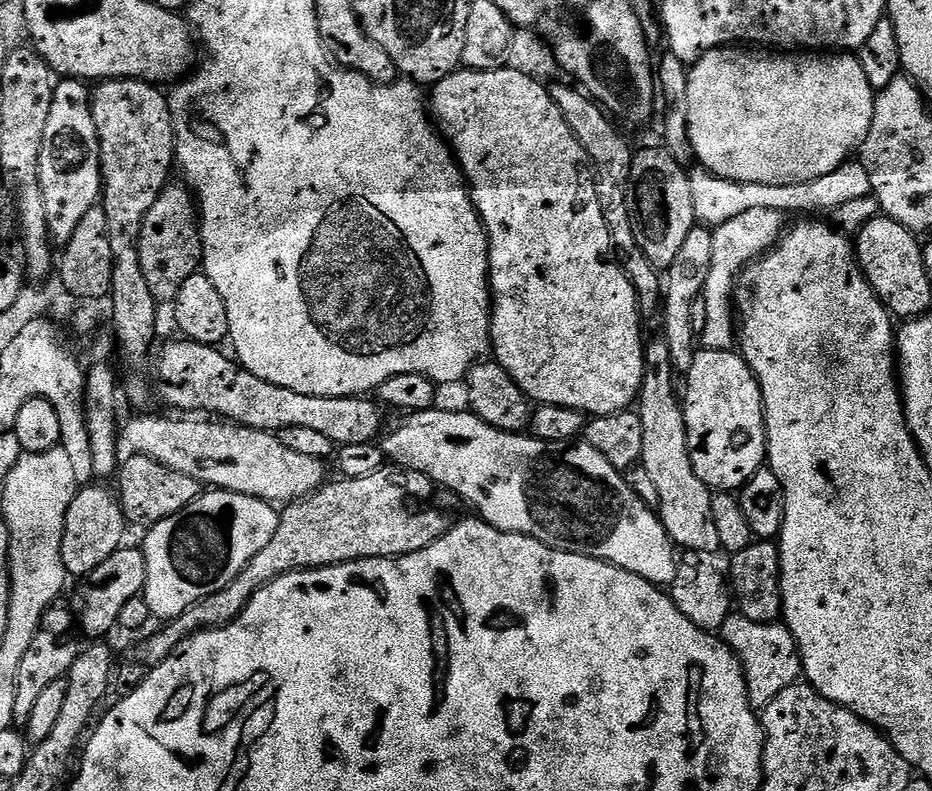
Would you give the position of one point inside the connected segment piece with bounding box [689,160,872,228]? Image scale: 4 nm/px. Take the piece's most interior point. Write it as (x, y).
(716, 200)

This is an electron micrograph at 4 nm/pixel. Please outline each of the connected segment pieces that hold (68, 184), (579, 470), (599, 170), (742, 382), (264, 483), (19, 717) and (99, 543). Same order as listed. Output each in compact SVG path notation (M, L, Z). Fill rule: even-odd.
M64 78L54 88L54 98L50 102L50 119L46 122L46 134L42 138L42 150L40 151L40 185L49 237L53 245L66 245L70 242L74 229L78 227L78 222L82 222L86 210L97 207L102 196L98 130L94 126L92 117L90 88L83 80Z
M437 406L426 410L425 412L417 412L408 414L403 417L404 420L388 437L385 435L384 452L389 456L391 463L398 468L409 468L411 472L418 474L426 474L432 480L432 483L441 489L449 488L456 496L461 496L468 504L473 504L477 508L479 519L485 520L490 526L494 526L503 532L517 532L523 536L534 538L538 542L542 542L546 546L556 548L559 552L573 552L579 556L589 556L595 560L604 560L607 564L618 566L622 570L626 570L630 574L638 574L642 578L646 578L651 584L657 586L668 586L676 580L678 570L676 570L677 549L674 547L672 540L668 537L668 531L664 529L664 523L660 521L659 515L646 502L642 502L642 498L636 493L631 486L628 485L625 473L620 472L614 466L610 466L610 462L606 462L606 458L602 458L602 454L598 454L598 450L594 450L594 446L590 446L587 442L573 442L566 444L547 444L536 439L531 434L517 434L514 432L503 432L494 426L490 426L486 422L482 422L482 418L478 418L471 410L463 410L464 412L443 412L443 407Z
M571 83L568 84L551 85L552 101L558 106L562 118L566 118L566 126L570 126L570 130L574 134L574 138L578 138L582 150L586 150L588 162L596 177L598 202L602 202L604 217L612 232L612 243L618 253L618 260L624 273L630 277L632 285L636 288L640 307L645 313L652 312L655 308L657 311L662 300L662 276L646 259L644 251L636 245L636 239L632 233L630 204L626 199L632 182L634 148L628 145L627 138L615 128L617 125L609 113L605 112L587 92Z
M700 350L686 380L688 389L683 389L682 403L694 474L716 492L739 493L768 459L768 430L758 378L739 351Z
M136 414L132 421L125 423L120 429L120 447L128 456L142 455L146 458L157 460L162 466L166 466L170 470L174 470L178 474L186 474L190 478L194 478L201 486L207 486L212 490L222 492L237 492L238 494L246 494L253 496L259 500L266 500L273 506L287 506L295 501L304 499L305 496L311 496L314 492L319 492L325 483L324 468L325 461L318 458L306 458L306 454L297 454L294 450L290 450L290 446L286 446L280 441L279 435L271 432L259 432L253 428L241 428L231 422L217 422L212 418L176 418L180 420L167 420L164 416L144 416L148 414Z
M57 602L46 610L46 614L40 623L38 634L34 634L34 642L30 650L26 650L26 658L22 658L22 666L18 670L18 682L16 683L16 701L14 702L13 725L27 725L38 698L45 689L49 689L54 682L65 679L68 671L78 662L82 651L81 637L72 636L72 631L77 631L78 616L75 611L63 608L63 603Z
M84 486L77 491L70 510L66 512L66 526L62 538L62 562L69 577L87 578L110 554L114 554L125 543L126 521L117 493L112 488Z

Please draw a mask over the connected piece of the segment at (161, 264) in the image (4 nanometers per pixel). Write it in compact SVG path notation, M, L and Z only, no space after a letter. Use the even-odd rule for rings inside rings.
M180 182L169 183L158 194L158 202L150 206L150 214L142 222L140 235L142 274L146 274L146 286L157 302L175 301L178 290L186 278L197 275L202 268L202 242L198 204L191 188Z

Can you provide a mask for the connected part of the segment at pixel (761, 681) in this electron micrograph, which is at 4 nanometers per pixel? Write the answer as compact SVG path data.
M731 614L725 620L722 639L740 658L753 707L763 708L768 705L782 690L797 683L803 675L800 648L796 645L792 631L783 623L759 624L745 616Z

